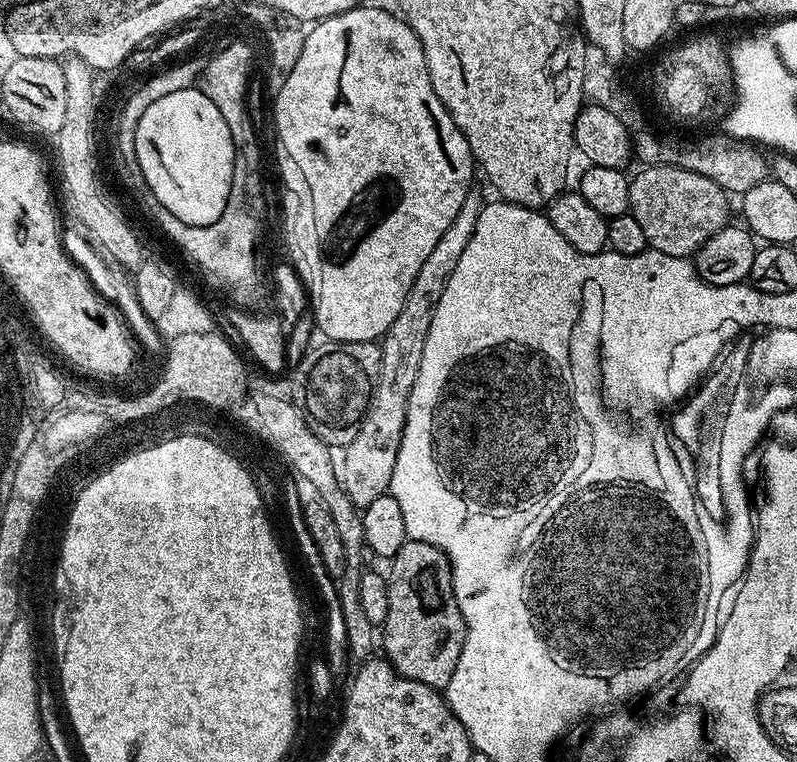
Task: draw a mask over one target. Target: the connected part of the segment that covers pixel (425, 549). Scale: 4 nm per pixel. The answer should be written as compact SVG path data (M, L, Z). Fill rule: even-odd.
M408 540L389 564L390 611L382 625L383 655L398 674L437 690L447 689L466 638L466 622L454 598L448 555L430 542Z

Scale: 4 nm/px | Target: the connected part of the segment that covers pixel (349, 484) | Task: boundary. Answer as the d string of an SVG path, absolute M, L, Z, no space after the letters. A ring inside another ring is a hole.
M457 218L446 234L438 238L434 250L430 250L430 258L422 262L414 277L414 286L410 286L410 294L406 294L406 302L402 302L398 318L390 322L379 341L380 373L364 419L356 428L354 438L343 445L344 461L338 464L342 490L357 509L370 506L374 498L382 498L391 489L394 462L398 458L406 424L410 390L414 390L414 382L418 382L418 366L422 366L422 350L426 350L426 334L430 334L430 322L434 318L438 298L442 298L442 290L446 290L446 282L450 274L454 274L454 266L458 264L458 258L462 258L462 250L466 250L466 242L470 242L476 229L471 219L463 220Z

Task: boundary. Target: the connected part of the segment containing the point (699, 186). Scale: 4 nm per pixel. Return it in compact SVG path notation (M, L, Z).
M654 164L641 167L639 170L641 172L636 177L634 175L631 177L628 186L630 190L628 206L632 216L638 218L642 231L646 233L649 248L658 250L662 254L688 258L729 223L729 193L718 187L703 171L691 172L685 168L677 168L675 164Z

